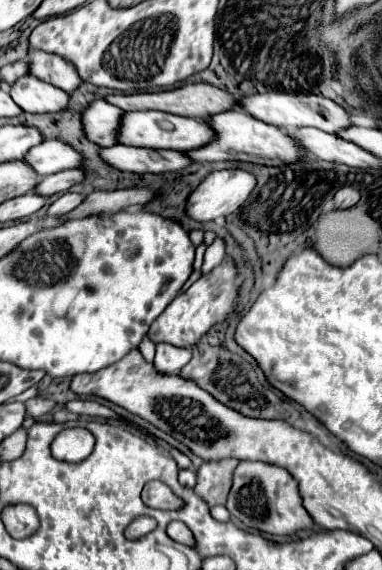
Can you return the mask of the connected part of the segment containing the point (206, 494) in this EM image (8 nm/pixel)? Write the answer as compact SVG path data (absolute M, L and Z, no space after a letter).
M235 459L203 463L197 471L195 493L211 507L227 503L227 495L233 485L233 471L239 465Z

